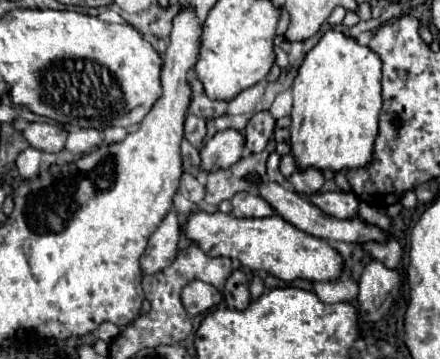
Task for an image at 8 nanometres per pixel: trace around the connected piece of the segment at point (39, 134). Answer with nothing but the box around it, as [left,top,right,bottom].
[24,122,68,153]

